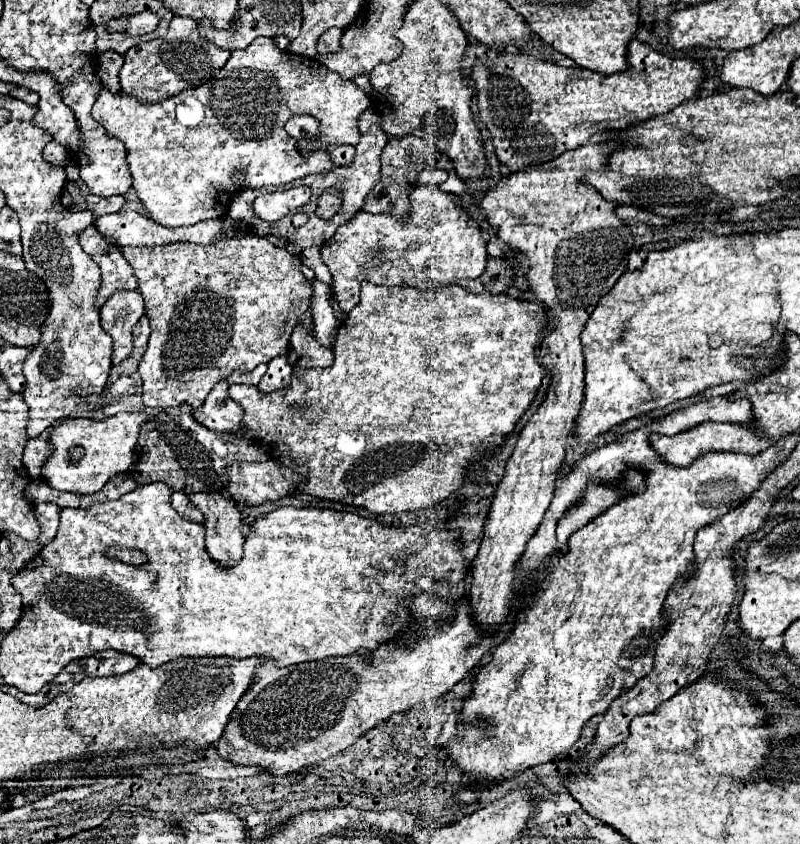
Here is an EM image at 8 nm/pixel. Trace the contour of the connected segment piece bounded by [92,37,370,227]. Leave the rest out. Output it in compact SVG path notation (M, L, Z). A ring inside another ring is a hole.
M258 37L246 49L236 49L218 77L196 89L186 89L166 101L144 105L122 91L112 95L106 87L102 87L92 115L108 133L126 145L126 161L134 179L134 189L148 209L150 219L164 227L188 227L200 221L224 217L232 197L244 189L286 185L306 175L332 171L336 165L328 155L328 147L354 145L360 139L358 117L364 109L368 109L368 105L370 99L352 81L340 79L338 73L324 69L324 65L312 57L278 51L270 37ZM294 115L316 117L320 121L318 133L306 141L292 139L284 125ZM314 139L320 139L326 147L314 149ZM238 175L244 179L238 181Z

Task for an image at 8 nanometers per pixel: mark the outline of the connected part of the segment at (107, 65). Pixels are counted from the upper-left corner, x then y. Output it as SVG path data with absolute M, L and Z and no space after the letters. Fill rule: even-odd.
M106 51L98 57L98 65L96 65L96 73L102 79L104 85L108 85L108 89L112 93L116 93L120 89L120 81L118 81L118 71L122 67L122 55L116 51Z

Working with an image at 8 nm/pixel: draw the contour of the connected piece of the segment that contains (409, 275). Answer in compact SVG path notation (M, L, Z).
M430 183L412 191L412 217L404 225L388 215L360 211L320 247L320 255L334 277L334 295L344 313L358 303L364 281L438 291L458 279L480 277L488 261L482 229L470 225L470 215L462 209L456 195L444 193Z

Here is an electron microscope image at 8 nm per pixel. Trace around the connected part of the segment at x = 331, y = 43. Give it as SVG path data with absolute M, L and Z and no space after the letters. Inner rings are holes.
M332 27L328 31L324 31L318 39L318 53L324 55L324 53L336 53L340 49L340 37L342 37L342 29L338 27Z

